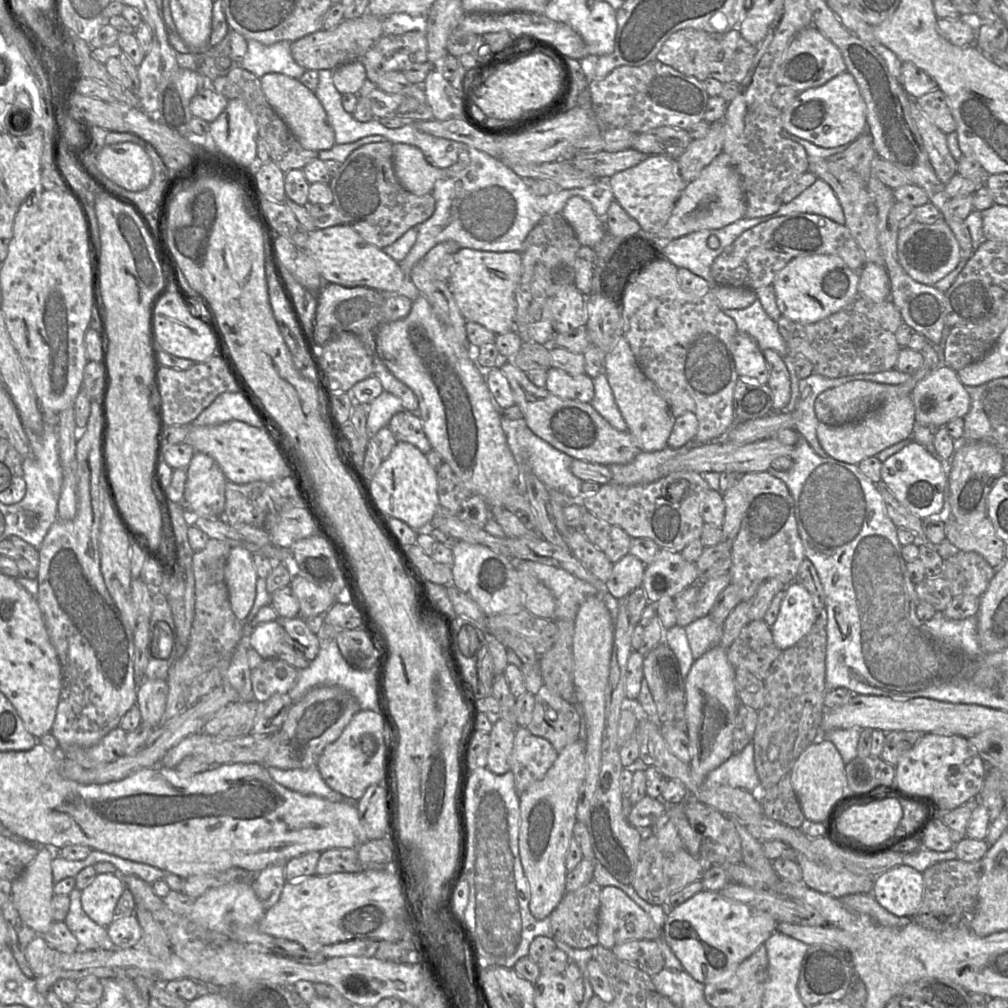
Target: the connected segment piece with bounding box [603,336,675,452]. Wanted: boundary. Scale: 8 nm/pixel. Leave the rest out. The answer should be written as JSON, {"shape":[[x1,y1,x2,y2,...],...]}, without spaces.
{"shape":[[624,336,619,338,612,351,604,355,603,361,604,374,612,389,615,402,638,448,641,452,655,452,667,447,675,418,664,398,640,369]]}

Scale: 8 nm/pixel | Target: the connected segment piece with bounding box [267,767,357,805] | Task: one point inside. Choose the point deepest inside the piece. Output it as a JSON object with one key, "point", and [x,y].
{"point":[309,781]}

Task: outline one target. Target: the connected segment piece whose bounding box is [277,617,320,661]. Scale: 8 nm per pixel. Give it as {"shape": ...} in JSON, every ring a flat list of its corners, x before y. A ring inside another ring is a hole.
{"shape":[[279,618,283,629,283,641,299,650,308,661,313,661,320,649,320,640,310,631,306,621,301,618]]}

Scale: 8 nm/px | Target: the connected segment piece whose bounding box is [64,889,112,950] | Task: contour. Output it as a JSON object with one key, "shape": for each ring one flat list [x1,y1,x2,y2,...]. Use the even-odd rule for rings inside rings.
{"shape":[[73,889,69,894,70,907,64,923,79,942,81,950,111,948,107,927,96,924,84,912,81,905,81,889]]}

